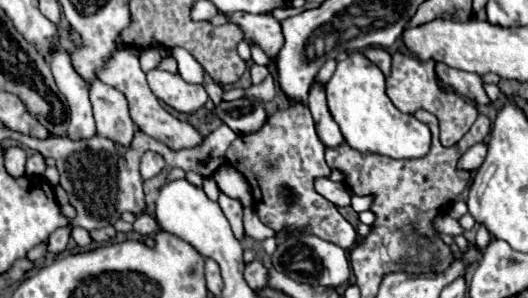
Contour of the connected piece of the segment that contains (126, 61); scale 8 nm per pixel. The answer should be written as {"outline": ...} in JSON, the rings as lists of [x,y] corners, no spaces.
{"outline":[[[118,49],[110,61],[106,63],[106,67],[98,73],[100,81],[118,89],[120,93],[124,93],[126,101],[128,101],[128,107],[130,107],[130,115],[132,115],[132,121],[140,127],[140,131],[144,131],[146,135],[158,139],[160,143],[164,143],[166,147],[170,147],[172,151],[180,151],[180,149],[194,149],[196,145],[202,145],[202,135],[190,127],[188,123],[182,123],[180,119],[172,117],[168,111],[162,109],[162,105],[158,103],[156,95],[150,91],[148,87],[148,81],[146,81],[146,75],[144,71],[140,69],[140,63],[134,55],[126,53],[124,49]]]}

